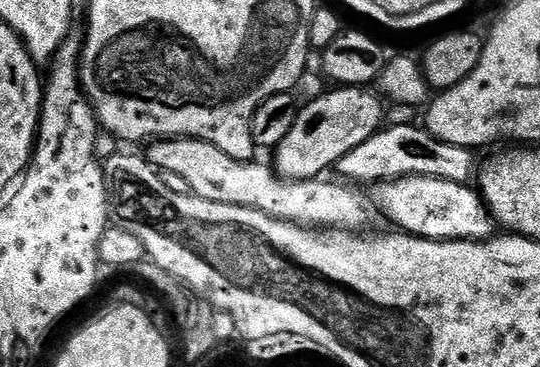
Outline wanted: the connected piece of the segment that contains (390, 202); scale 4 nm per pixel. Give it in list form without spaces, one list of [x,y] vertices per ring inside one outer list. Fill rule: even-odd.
[[[409,175],[406,179],[391,179],[376,188],[377,203],[386,217],[398,223],[408,234],[419,239],[476,239],[494,238],[495,220],[485,200],[472,186],[442,179]]]

